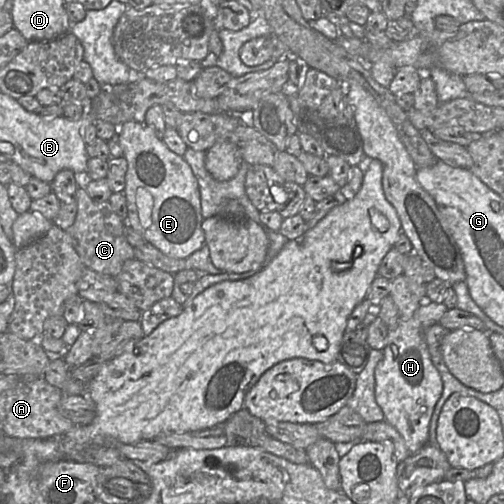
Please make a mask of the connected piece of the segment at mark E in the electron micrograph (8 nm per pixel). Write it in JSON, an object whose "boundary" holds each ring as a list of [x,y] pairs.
{"boundary":[[[127,121],[118,125],[117,136],[127,160],[126,185],[124,194],[127,200],[128,216],[125,225],[131,226],[147,243],[165,255],[187,259],[205,245],[205,234],[201,223],[201,198],[197,179],[183,156],[172,152],[161,140],[160,134],[144,123]]]}

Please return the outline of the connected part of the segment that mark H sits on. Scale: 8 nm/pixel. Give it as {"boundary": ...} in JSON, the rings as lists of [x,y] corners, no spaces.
{"boundary":[[[431,302],[420,306],[411,318],[400,320],[396,326],[388,326],[387,344],[382,349],[383,358],[375,369],[375,398],[384,413],[384,421],[398,431],[411,455],[428,444],[430,421],[443,392],[443,381],[431,361],[424,339],[424,331],[437,324],[448,310],[443,303]]]}

